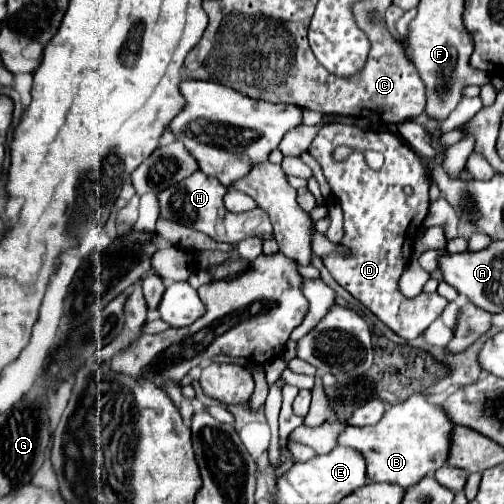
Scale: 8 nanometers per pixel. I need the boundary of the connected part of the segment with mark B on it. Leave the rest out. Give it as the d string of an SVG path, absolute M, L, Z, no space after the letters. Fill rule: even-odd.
M414 393L408 401L392 405L378 425L346 427L338 437L338 445L354 447L366 457L370 481L412 487L446 465L454 427L456 425L444 415L442 407L428 399L428 393Z

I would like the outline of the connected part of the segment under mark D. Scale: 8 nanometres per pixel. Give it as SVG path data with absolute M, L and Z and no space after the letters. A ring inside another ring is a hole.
M342 123L324 125L308 151L322 165L324 177L332 187L332 195L342 205L346 231L342 243L352 255L324 257L322 261L326 269L352 297L364 303L394 333L404 339L416 339L448 305L448 301L438 293L420 293L416 299L406 299L396 287L398 277L410 259L418 229L428 213L430 177L426 167L408 145L402 145L402 139L396 135L386 131L364 131ZM342 145L350 147L352 153L344 161L336 161L334 151ZM366 151L380 151L384 155L384 165L378 171L368 167L364 157ZM404 185L410 185L414 195L406 197L402 193Z

